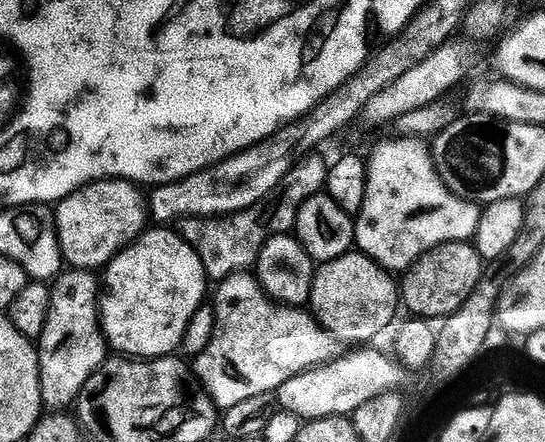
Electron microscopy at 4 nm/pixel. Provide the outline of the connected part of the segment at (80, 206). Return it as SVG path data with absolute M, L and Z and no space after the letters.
M95 181L55 206L56 234L65 262L72 269L100 271L145 232L146 203L131 181Z

